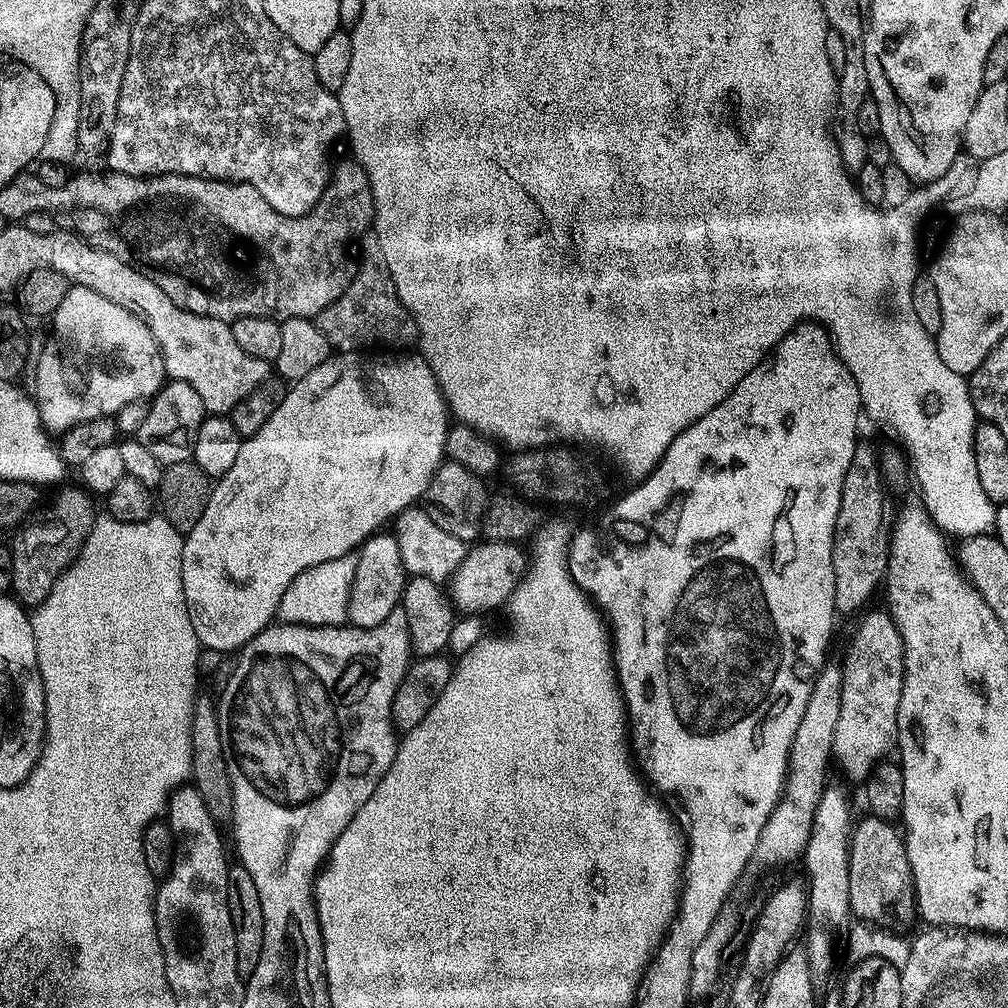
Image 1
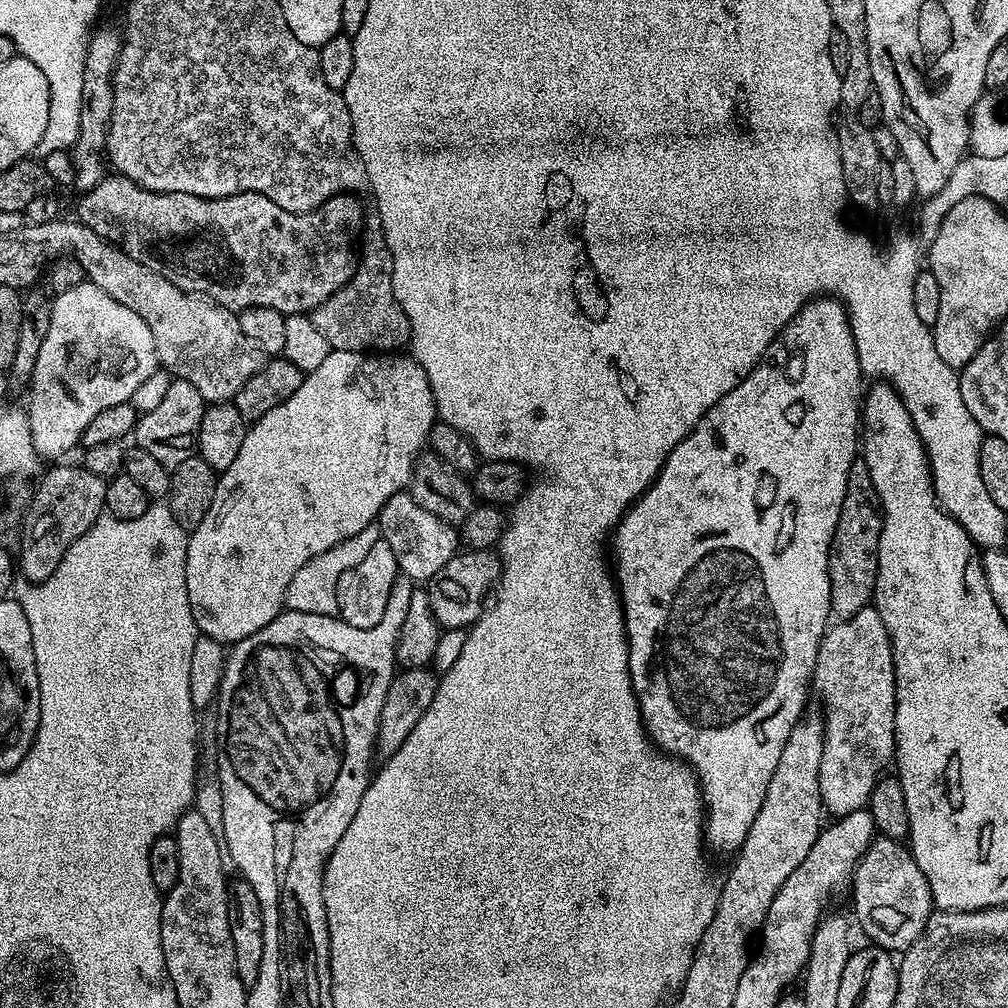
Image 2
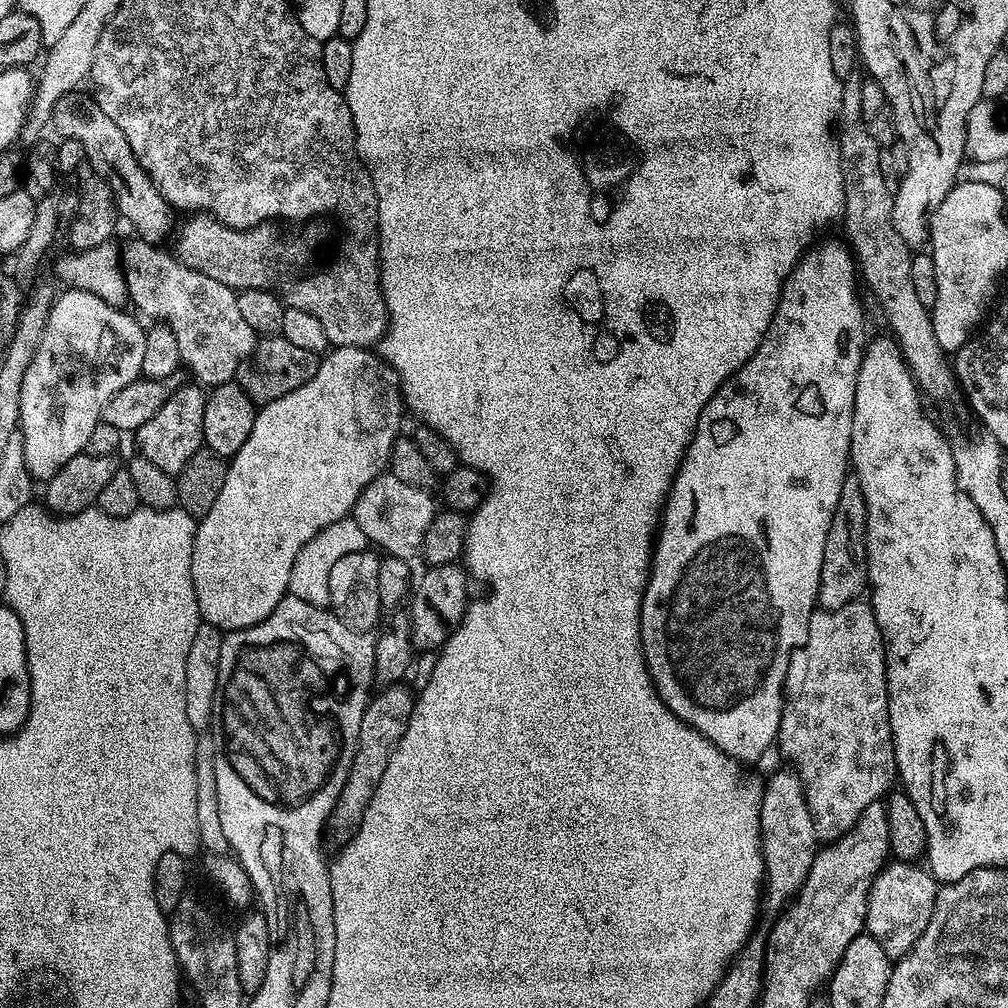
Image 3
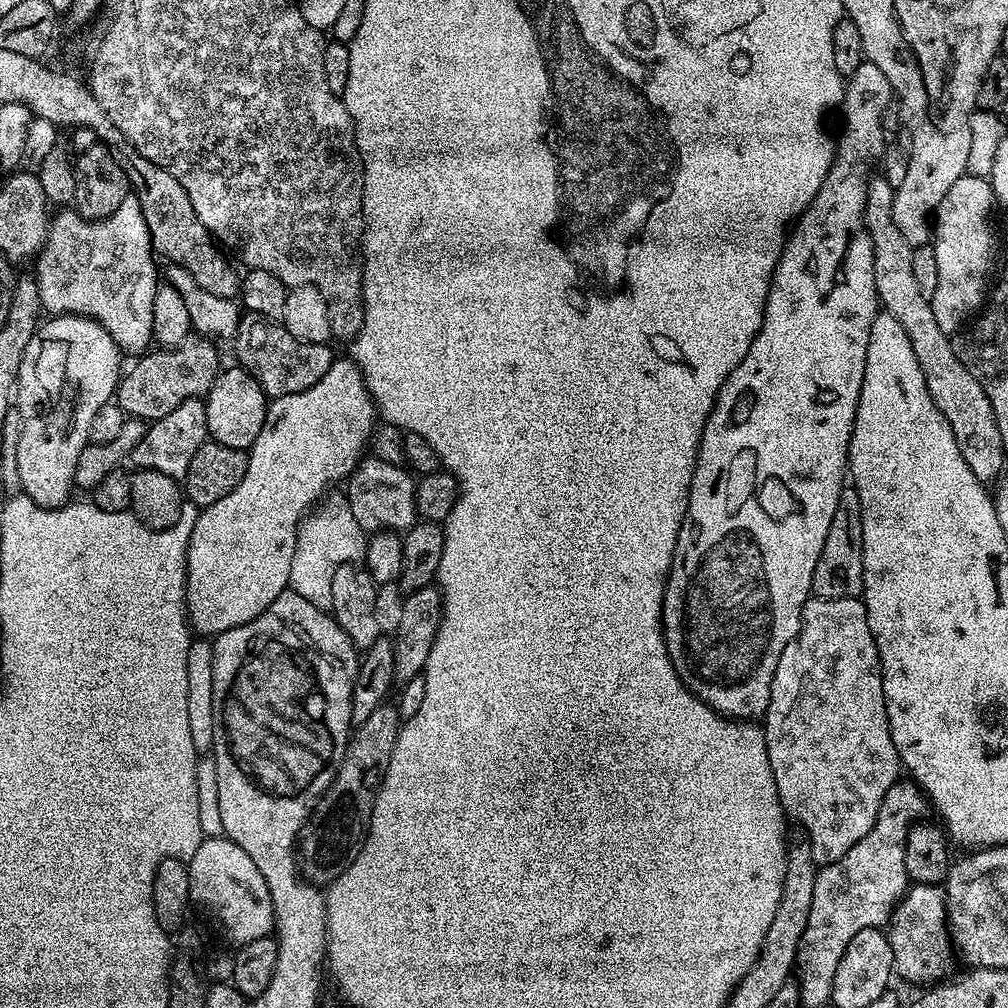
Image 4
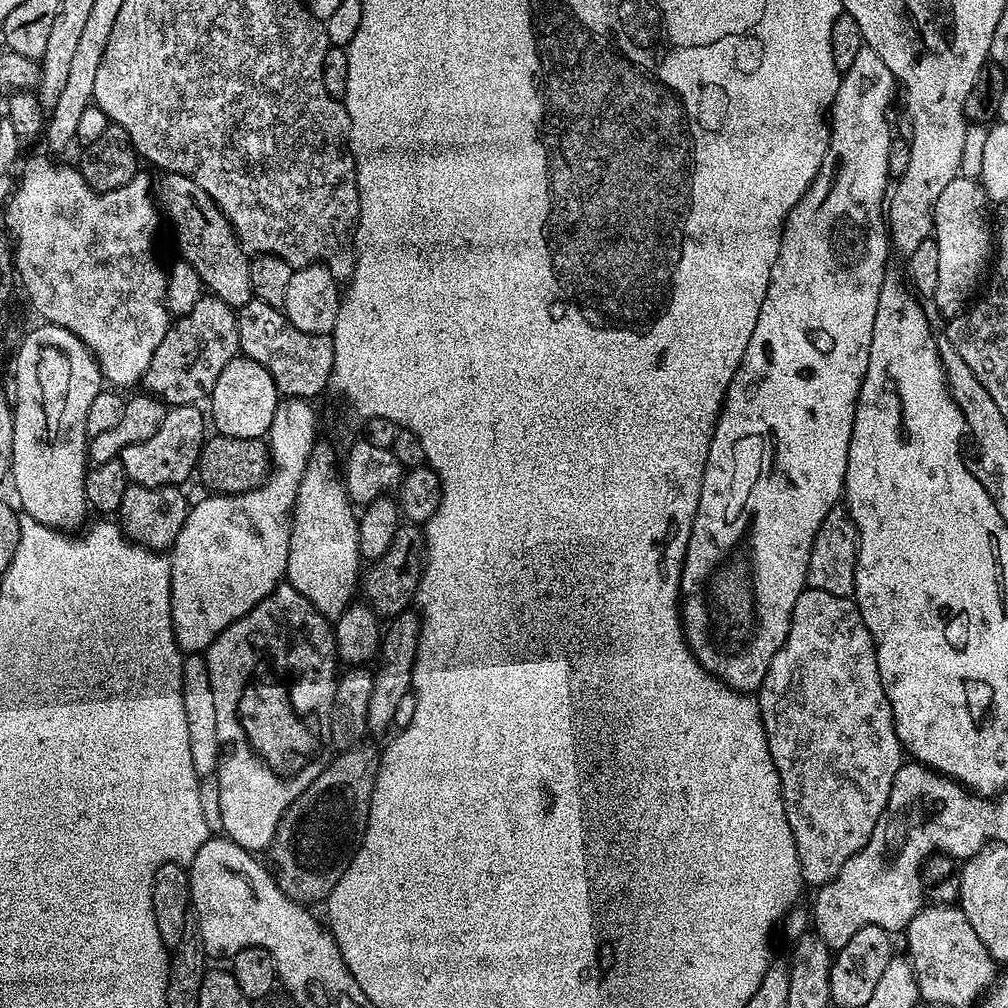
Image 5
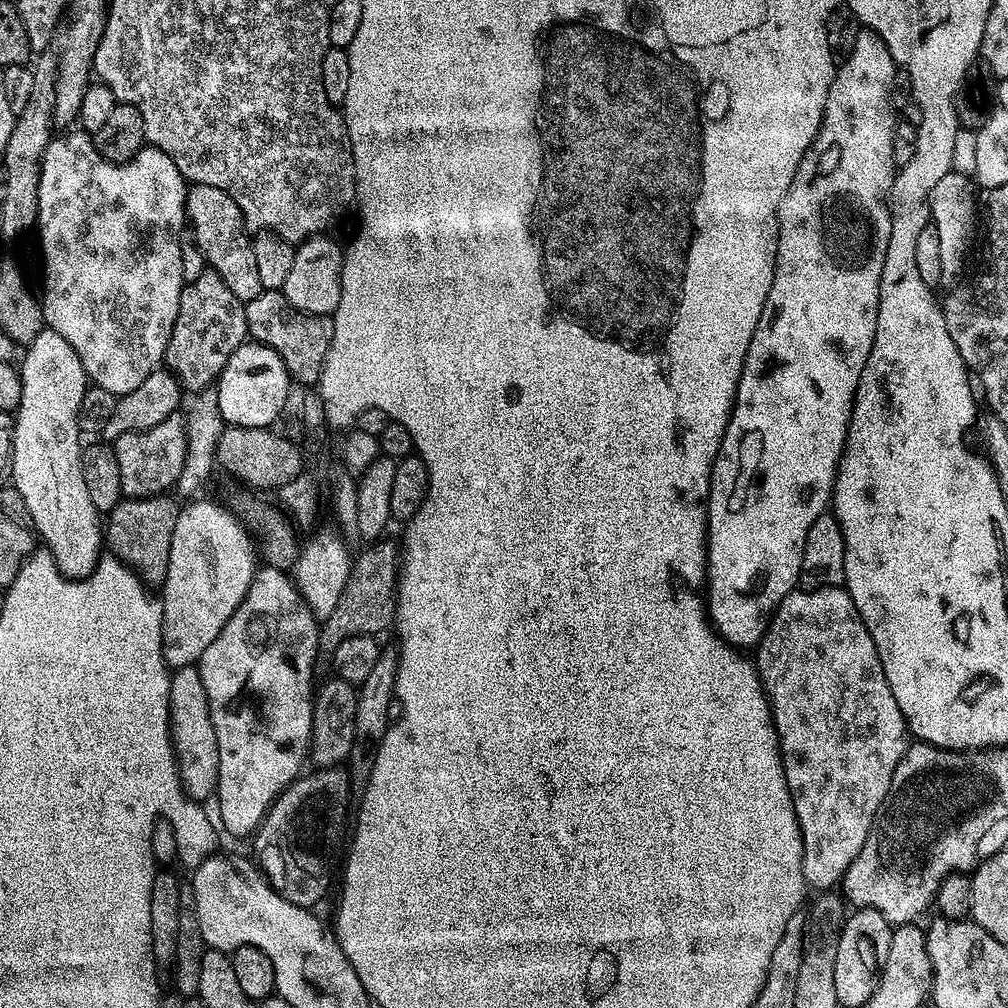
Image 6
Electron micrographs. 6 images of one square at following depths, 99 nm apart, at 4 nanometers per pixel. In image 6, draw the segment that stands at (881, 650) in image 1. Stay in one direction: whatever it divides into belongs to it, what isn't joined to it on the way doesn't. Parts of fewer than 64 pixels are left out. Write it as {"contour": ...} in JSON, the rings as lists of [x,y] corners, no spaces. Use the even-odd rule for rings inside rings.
{"contour":[[[809,588],[794,590],[786,594],[786,598],[776,605],[772,621],[760,640],[754,663],[764,684],[765,694],[768,695],[770,720],[776,729],[778,741],[778,758],[784,764],[784,786],[792,799],[792,811],[798,818],[798,826],[802,834],[802,874],[805,885],[809,889],[832,890],[843,881],[846,870],[850,870],[850,862],[858,858],[858,850],[866,846],[866,838],[872,829],[872,823],[884,799],[888,797],[890,782],[894,778],[894,770],[898,762],[902,762],[902,754],[908,749],[910,733],[902,718],[902,710],[898,710],[898,702],[894,702],[894,694],[890,694],[890,682],[886,682],[886,674],[882,670],[882,662],[878,658],[878,650],[874,646],[874,638],[870,638],[870,630],[862,622],[858,614],[858,606],[850,598],[847,588]]]}

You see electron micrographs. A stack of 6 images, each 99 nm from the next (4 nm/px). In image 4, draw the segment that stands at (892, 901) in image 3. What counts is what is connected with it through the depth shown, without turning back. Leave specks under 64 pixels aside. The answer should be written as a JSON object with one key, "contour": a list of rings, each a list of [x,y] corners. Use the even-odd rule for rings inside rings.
{"contour":[[[912,884],[896,903],[886,935],[894,954],[892,966],[899,979],[901,976],[912,984],[932,986],[943,981],[943,976],[951,970],[954,944],[950,939],[946,900],[937,885]]]}

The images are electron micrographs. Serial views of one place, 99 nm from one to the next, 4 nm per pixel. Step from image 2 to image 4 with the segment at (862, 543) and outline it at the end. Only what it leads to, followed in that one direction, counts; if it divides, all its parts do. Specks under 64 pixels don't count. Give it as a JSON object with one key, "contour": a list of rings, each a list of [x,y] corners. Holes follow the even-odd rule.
{"contour":[[[845,486],[840,491],[838,510],[834,510],[834,519],[830,521],[830,530],[826,530],[826,542],[822,542],[822,554],[818,554],[818,566],[814,566],[812,596],[817,600],[859,597],[863,590],[860,499],[855,488]]]}

